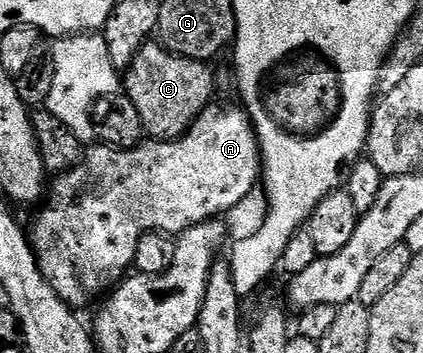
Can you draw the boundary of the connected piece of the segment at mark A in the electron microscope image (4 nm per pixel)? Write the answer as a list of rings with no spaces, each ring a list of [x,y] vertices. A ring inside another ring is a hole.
[[[217,105],[208,106],[193,121],[188,134],[179,139],[171,142],[146,140],[130,150],[93,144],[84,151],[78,166],[52,179],[45,210],[38,212],[33,230],[31,226],[31,241],[47,284],[55,288],[66,304],[80,308],[88,304],[89,294],[116,287],[130,273],[139,240],[143,240],[145,234],[160,232],[166,236],[180,236],[195,224],[225,216],[221,214],[235,209],[256,186],[258,189],[263,167],[261,145],[253,131],[253,121],[244,109],[228,110]]]

